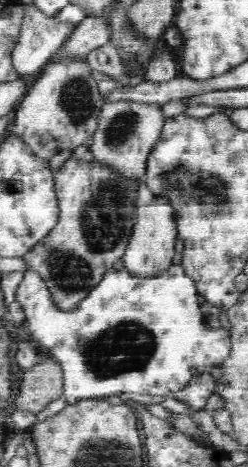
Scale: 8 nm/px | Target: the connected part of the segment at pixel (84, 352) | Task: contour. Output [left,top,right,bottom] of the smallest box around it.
[16,264,232,404]

